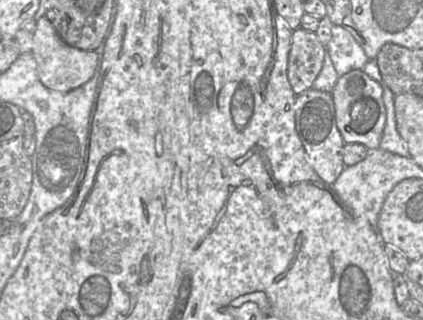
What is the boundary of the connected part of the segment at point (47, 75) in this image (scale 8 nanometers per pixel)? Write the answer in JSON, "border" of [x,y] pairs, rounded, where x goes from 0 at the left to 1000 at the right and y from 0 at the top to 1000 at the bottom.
{"border":[[[106,50],[87,63],[76,169],[87,197],[95,253],[106,272],[139,288],[180,278],[213,250],[234,219],[236,172],[227,159],[201,159],[158,141]]]}

